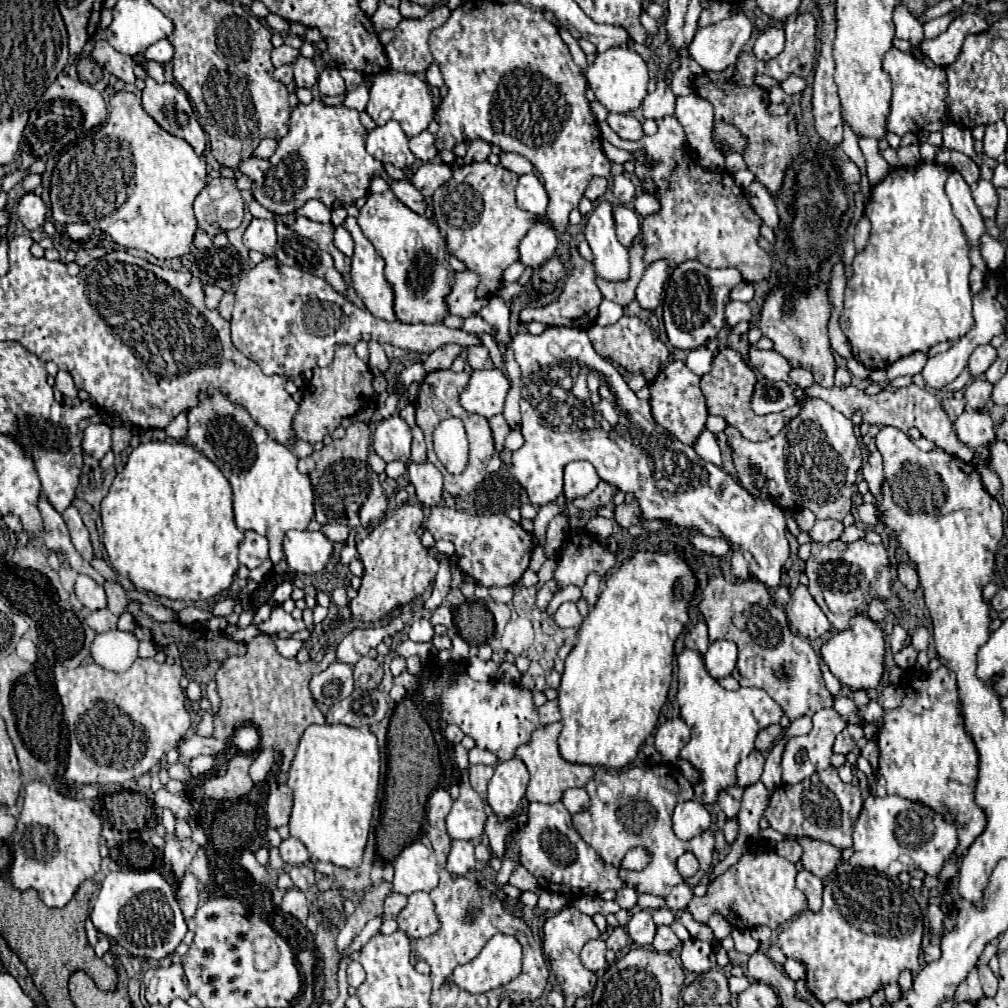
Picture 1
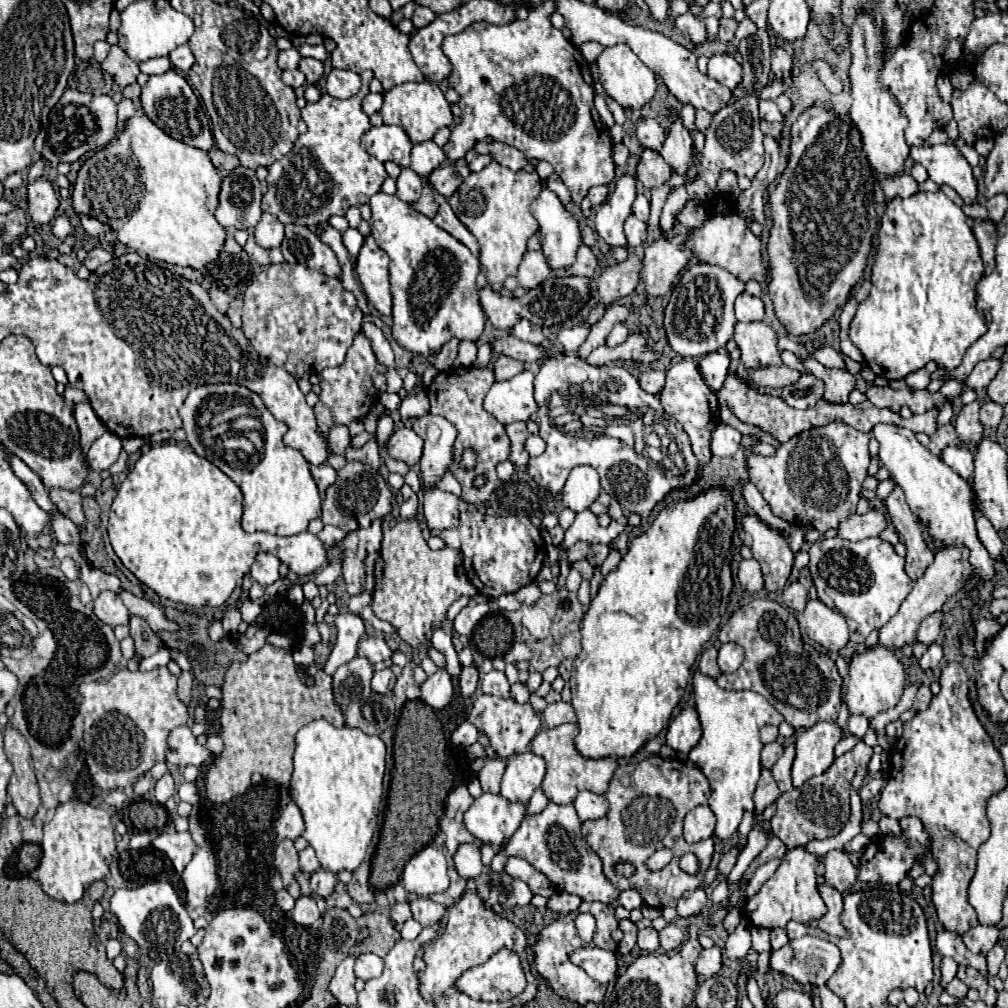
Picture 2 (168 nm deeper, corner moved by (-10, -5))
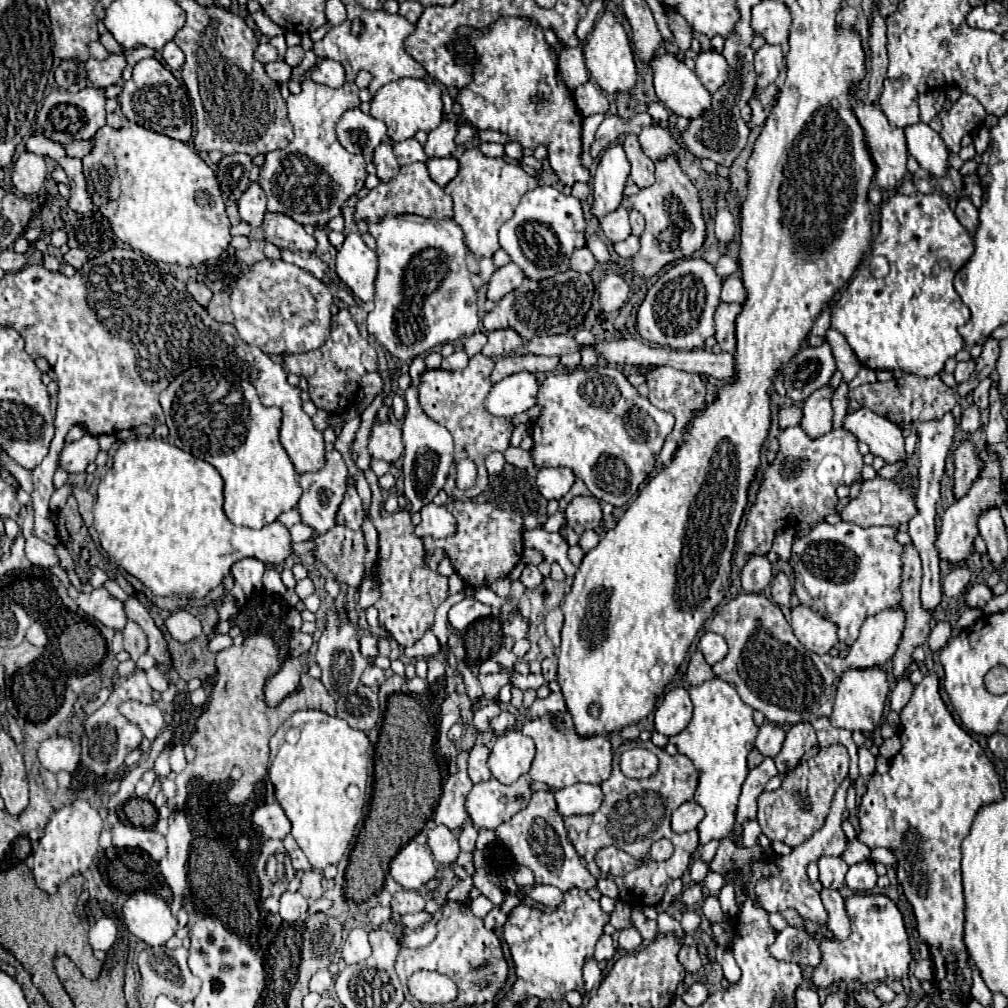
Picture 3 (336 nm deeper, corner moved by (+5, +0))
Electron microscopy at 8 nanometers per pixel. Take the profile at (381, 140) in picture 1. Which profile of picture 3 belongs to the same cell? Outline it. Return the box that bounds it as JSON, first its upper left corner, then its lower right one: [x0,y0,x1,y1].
[335,108,389,156]

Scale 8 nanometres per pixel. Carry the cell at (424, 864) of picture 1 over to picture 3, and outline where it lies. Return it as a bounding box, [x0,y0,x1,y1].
[389,840,437,890]

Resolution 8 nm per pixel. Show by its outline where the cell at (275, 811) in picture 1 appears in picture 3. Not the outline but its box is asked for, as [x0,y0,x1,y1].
[253,802,291,840]

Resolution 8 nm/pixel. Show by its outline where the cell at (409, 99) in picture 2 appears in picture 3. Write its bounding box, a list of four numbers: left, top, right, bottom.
[371,78,443,142]

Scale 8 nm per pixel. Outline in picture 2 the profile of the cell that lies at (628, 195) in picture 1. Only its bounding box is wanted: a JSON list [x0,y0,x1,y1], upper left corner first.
[632,193,650,221]

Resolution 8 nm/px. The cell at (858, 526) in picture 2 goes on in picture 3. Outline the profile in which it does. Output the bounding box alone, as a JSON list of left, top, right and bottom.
[839,476,917,528]

